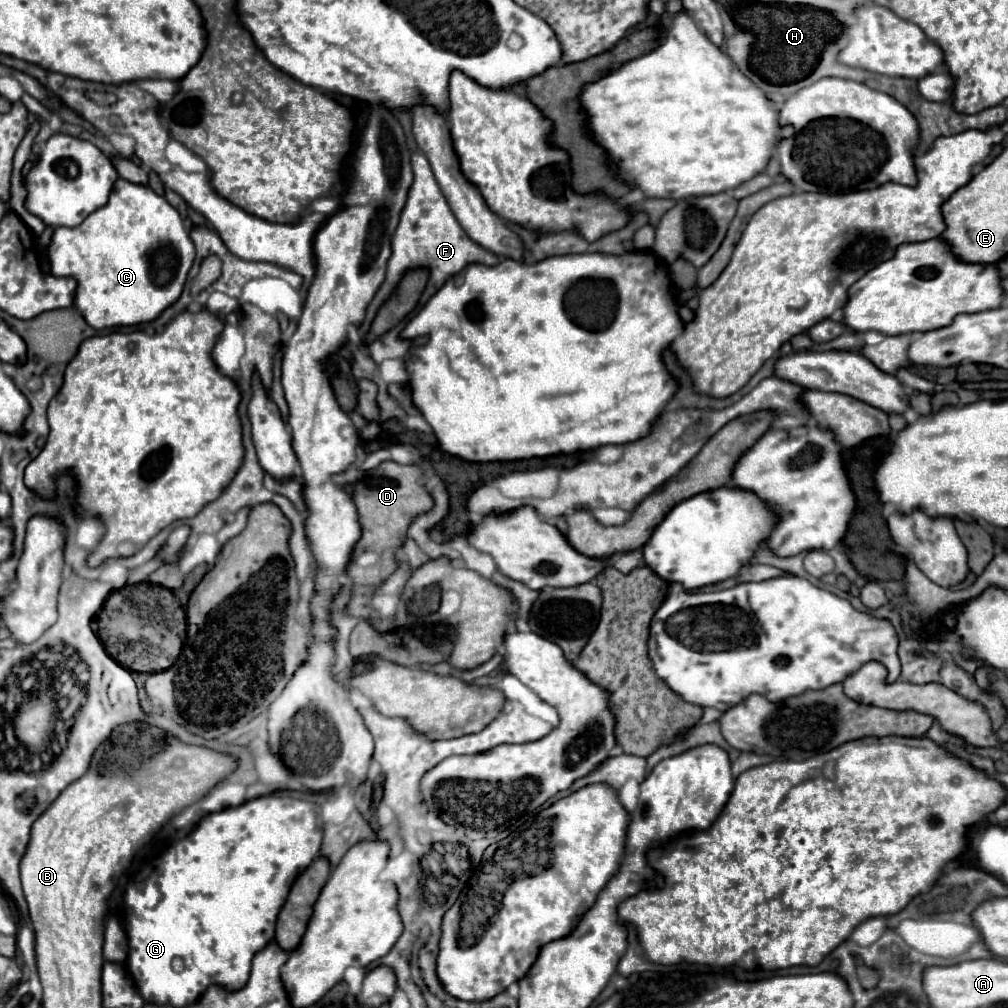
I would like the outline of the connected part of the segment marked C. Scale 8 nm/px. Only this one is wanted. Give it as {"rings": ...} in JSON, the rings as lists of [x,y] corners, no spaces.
{"rings":[[[119,177],[107,205],[93,211],[77,227],[57,227],[53,231],[47,247],[47,259],[49,273],[53,277],[73,277],[77,281],[73,305],[85,321],[93,329],[107,329],[153,321],[163,309],[177,301],[195,259],[195,245],[183,227],[181,215],[167,203],[165,197],[157,195],[147,185],[137,185]]]}

